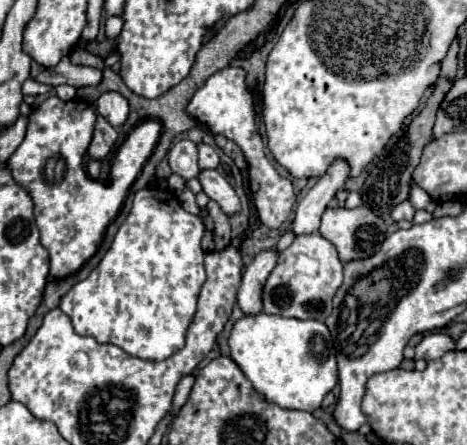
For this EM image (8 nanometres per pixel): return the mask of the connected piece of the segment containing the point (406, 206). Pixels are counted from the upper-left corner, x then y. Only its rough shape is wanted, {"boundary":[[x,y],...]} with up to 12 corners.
{"boundary":[[402,202],[392,210],[392,220],[412,220],[414,206]]}

